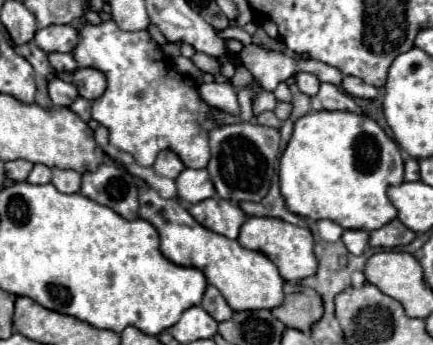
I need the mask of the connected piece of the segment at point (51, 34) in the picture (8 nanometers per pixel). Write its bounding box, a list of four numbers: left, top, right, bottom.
[34,26,78,52]

